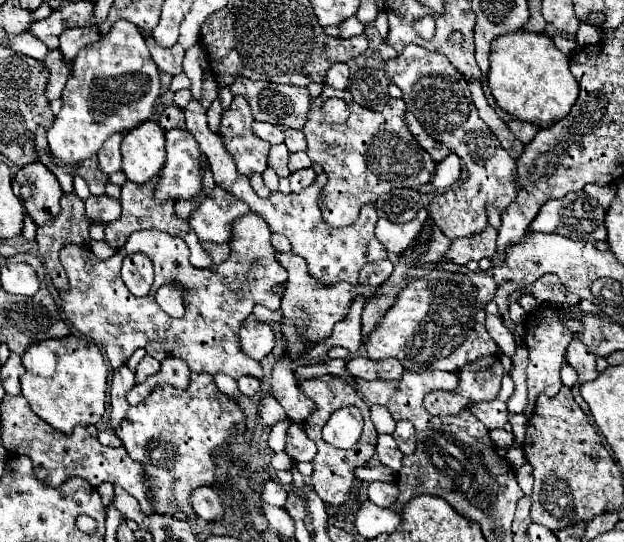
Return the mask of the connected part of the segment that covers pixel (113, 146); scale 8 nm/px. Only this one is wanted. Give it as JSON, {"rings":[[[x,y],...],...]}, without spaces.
{"rings":[[[126,133],[110,135],[108,141],[102,145],[102,149],[98,151],[98,168],[102,172],[110,174],[120,171],[120,143],[122,143],[124,135]]]}

